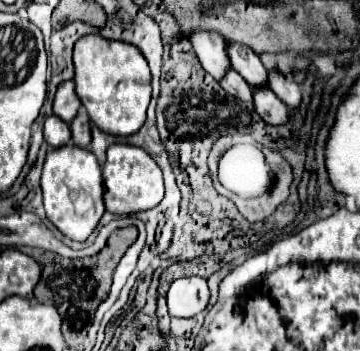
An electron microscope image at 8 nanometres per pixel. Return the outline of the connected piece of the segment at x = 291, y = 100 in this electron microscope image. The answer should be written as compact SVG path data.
M269 72L269 88L281 98L289 108L297 108L301 104L301 90L291 76L281 76L279 72Z

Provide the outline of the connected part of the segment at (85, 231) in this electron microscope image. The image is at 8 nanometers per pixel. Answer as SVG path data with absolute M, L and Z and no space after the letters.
M75 144L49 150L43 164L41 188L43 188L47 218L55 224L55 228L71 240L79 240L79 242L87 240L105 212L101 168L97 164L95 154Z

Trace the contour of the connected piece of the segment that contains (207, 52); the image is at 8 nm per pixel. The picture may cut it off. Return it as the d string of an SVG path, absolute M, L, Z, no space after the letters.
M191 32L189 40L203 68L215 80L221 80L227 74L227 70L231 68L231 62L227 62L225 40L217 32Z

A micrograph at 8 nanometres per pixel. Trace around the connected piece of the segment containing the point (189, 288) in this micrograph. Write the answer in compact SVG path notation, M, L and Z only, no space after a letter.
M185 276L171 284L167 294L169 314L177 318L191 318L203 312L209 304L209 286L201 276Z

